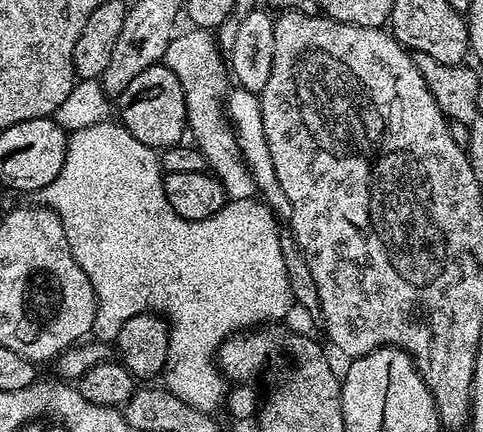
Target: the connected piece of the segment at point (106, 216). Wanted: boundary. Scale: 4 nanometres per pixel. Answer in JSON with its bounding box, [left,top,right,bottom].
[38,118,294,413]

